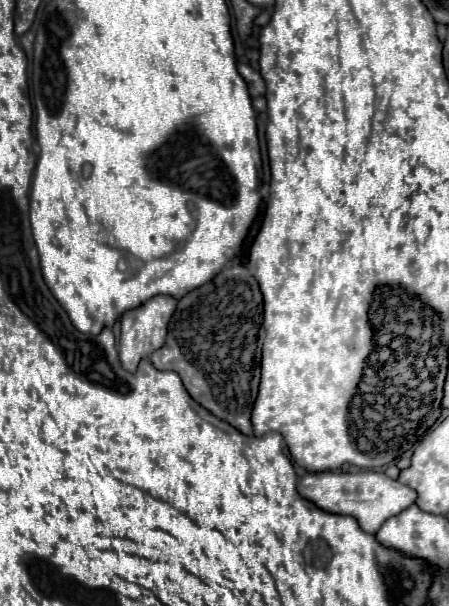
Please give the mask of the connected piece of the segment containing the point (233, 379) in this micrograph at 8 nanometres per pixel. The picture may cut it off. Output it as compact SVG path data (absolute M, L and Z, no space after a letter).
M230 265L214 281L178 301L168 339L162 349L150 355L150 361L160 371L178 373L190 397L214 417L252 435L250 413L260 381L262 317L262 293L256 279L244 265Z

